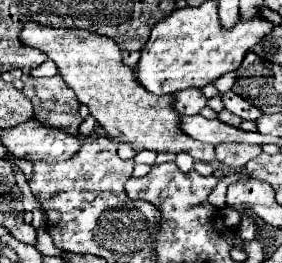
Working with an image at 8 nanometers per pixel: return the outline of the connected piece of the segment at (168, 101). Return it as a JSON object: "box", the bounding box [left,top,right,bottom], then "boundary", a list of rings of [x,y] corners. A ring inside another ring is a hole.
{"box":[20,21,214,161],"boundary":[[[32,21],[24,25],[20,39],[26,45],[44,51],[58,65],[58,73],[66,85],[74,89],[80,103],[90,105],[90,113],[96,117],[98,125],[106,129],[108,137],[130,143],[136,151],[188,151],[196,161],[214,161],[212,145],[200,143],[180,129],[180,113],[174,109],[174,95],[158,97],[148,93],[148,89],[144,89],[134,75],[134,69],[122,63],[122,51],[114,39],[90,33],[86,29],[54,29]]]}

